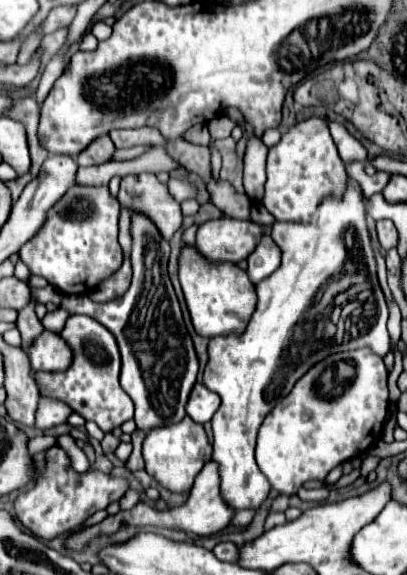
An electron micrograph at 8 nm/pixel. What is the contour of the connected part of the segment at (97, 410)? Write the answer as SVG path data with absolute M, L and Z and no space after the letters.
M71 314L65 328L59 332L73 350L73 364L65 372L35 372L35 380L45 396L67 402L73 412L85 420L93 420L103 432L111 432L115 426L133 418L133 402L119 384L121 356L115 336L97 320L89 316Z

